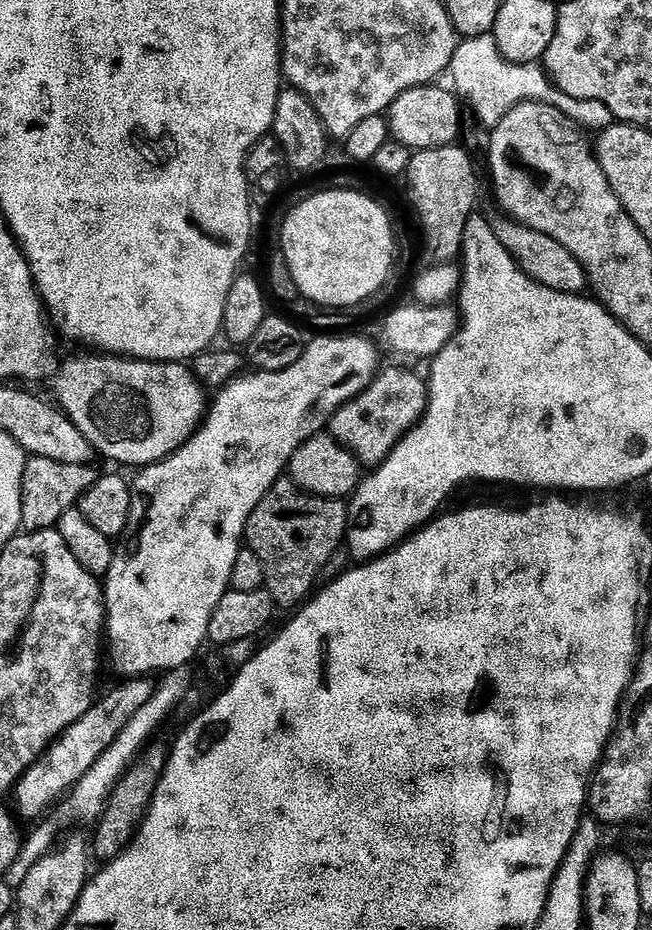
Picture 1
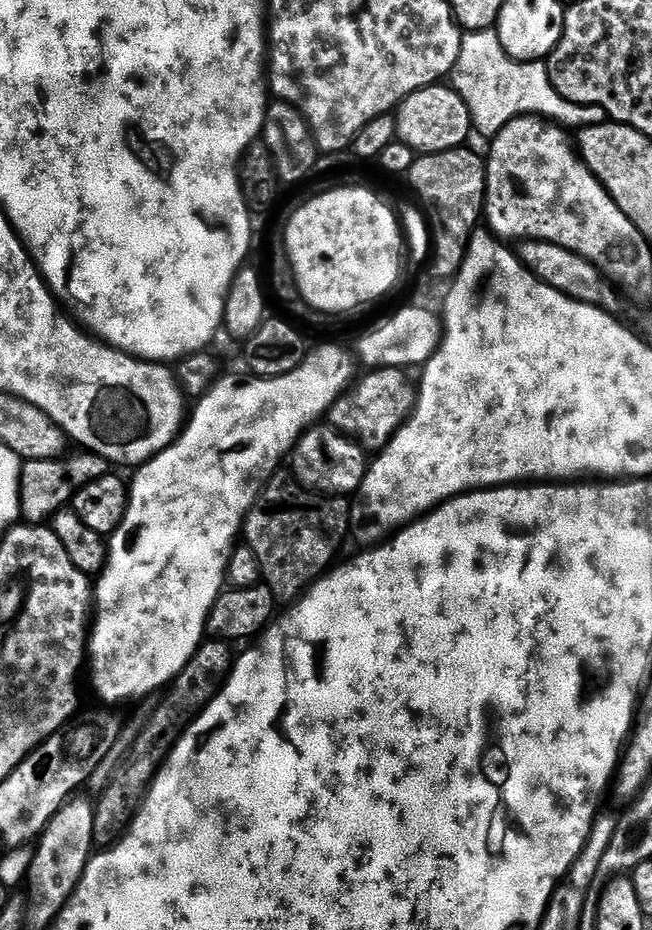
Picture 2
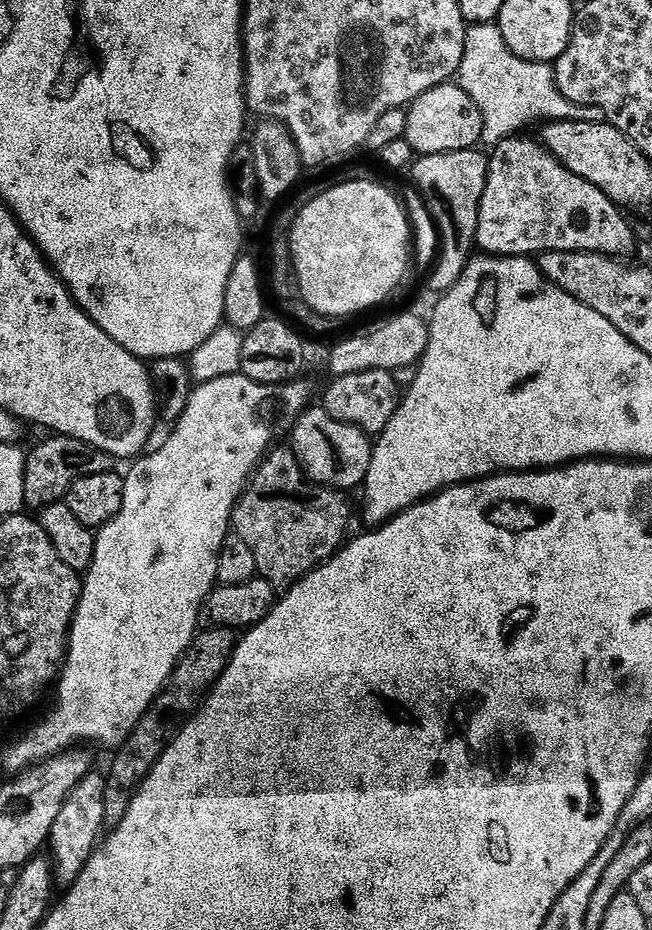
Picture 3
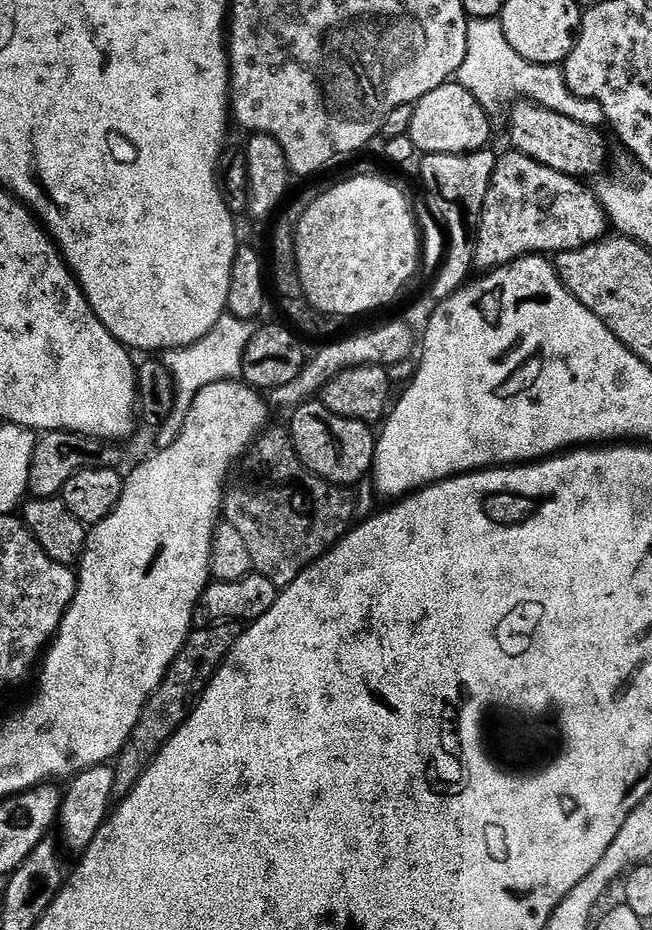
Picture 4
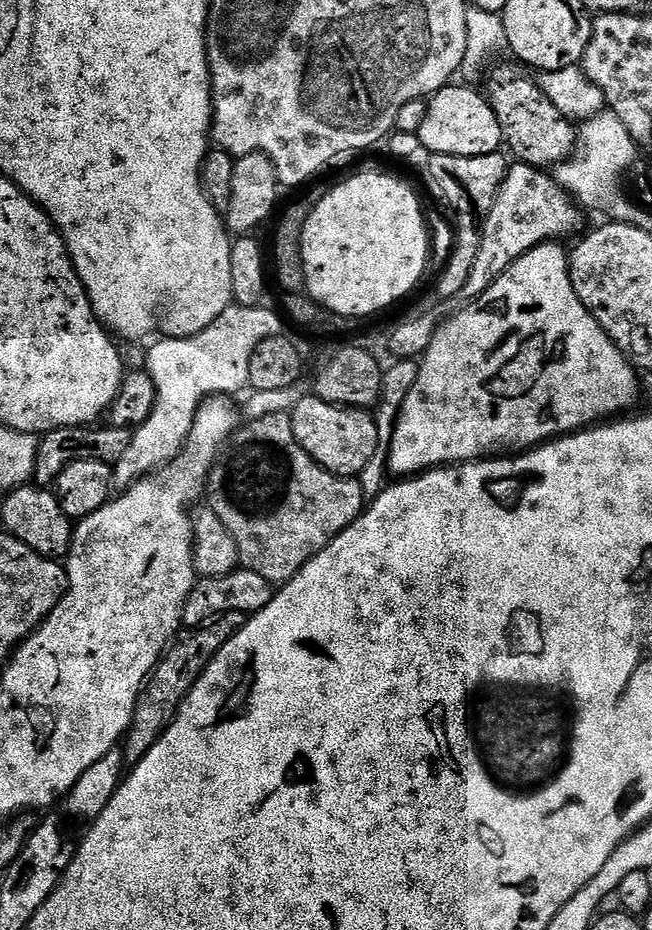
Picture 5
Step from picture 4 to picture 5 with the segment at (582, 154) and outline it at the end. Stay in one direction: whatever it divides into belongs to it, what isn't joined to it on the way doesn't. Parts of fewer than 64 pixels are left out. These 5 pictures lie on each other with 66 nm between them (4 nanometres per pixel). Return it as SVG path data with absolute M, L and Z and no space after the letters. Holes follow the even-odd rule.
M499 64L487 73L489 76L486 95L498 118L498 126L502 126L502 138L507 151L513 157L516 155L515 159L519 163L529 164L532 168L548 170L563 164L577 147L577 125L567 120L562 110L558 110L558 106L554 106L554 102L546 98L546 94L533 77L531 80L530 77L523 76L519 67L516 69L508 64Z

